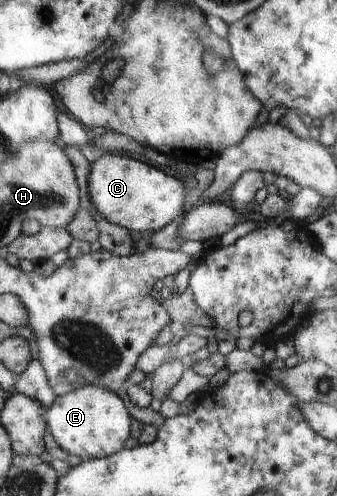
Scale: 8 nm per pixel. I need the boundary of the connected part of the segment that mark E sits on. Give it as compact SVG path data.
M83 385L67 395L56 396L47 408L47 429L66 453L82 460L107 458L119 452L130 435L130 415L122 399L112 390Z

